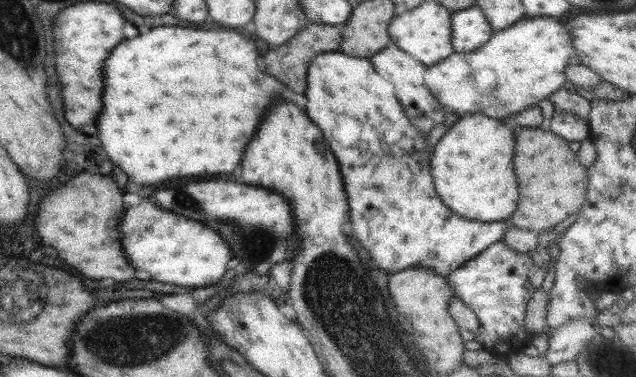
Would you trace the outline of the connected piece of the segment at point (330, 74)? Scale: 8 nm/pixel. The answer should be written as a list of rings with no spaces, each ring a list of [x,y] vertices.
[[[340,52],[316,54],[308,66],[304,96],[306,116],[322,130],[338,165],[348,205],[350,224],[346,231],[358,240],[378,270],[390,276],[399,270],[424,268],[445,277],[481,250],[503,240],[510,223],[466,220],[442,204],[430,175],[431,152],[426,150],[426,136],[408,124],[392,88],[376,76],[368,60],[348,58]]]

